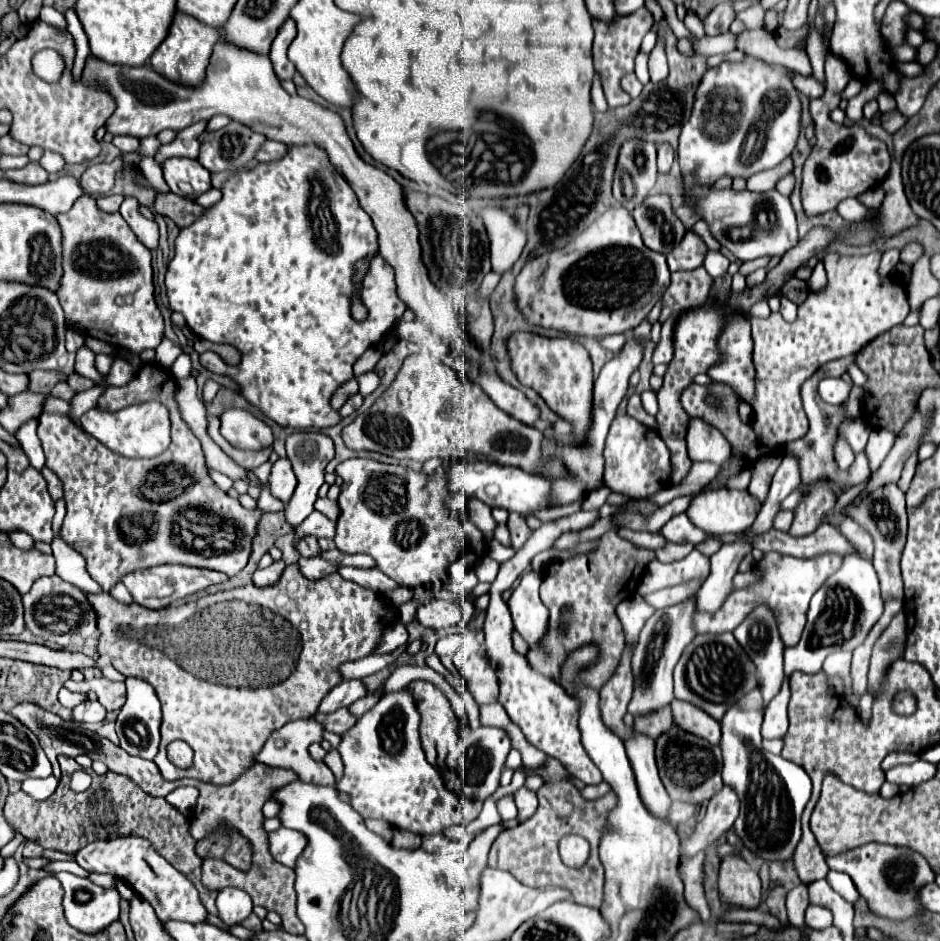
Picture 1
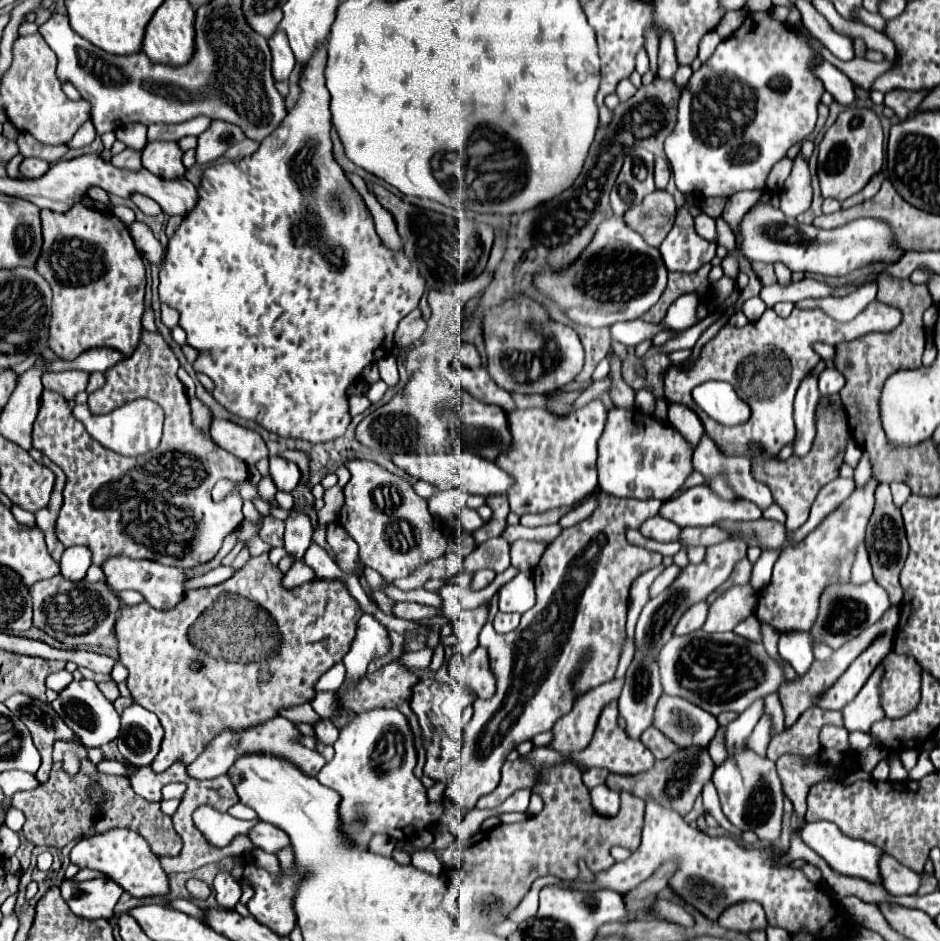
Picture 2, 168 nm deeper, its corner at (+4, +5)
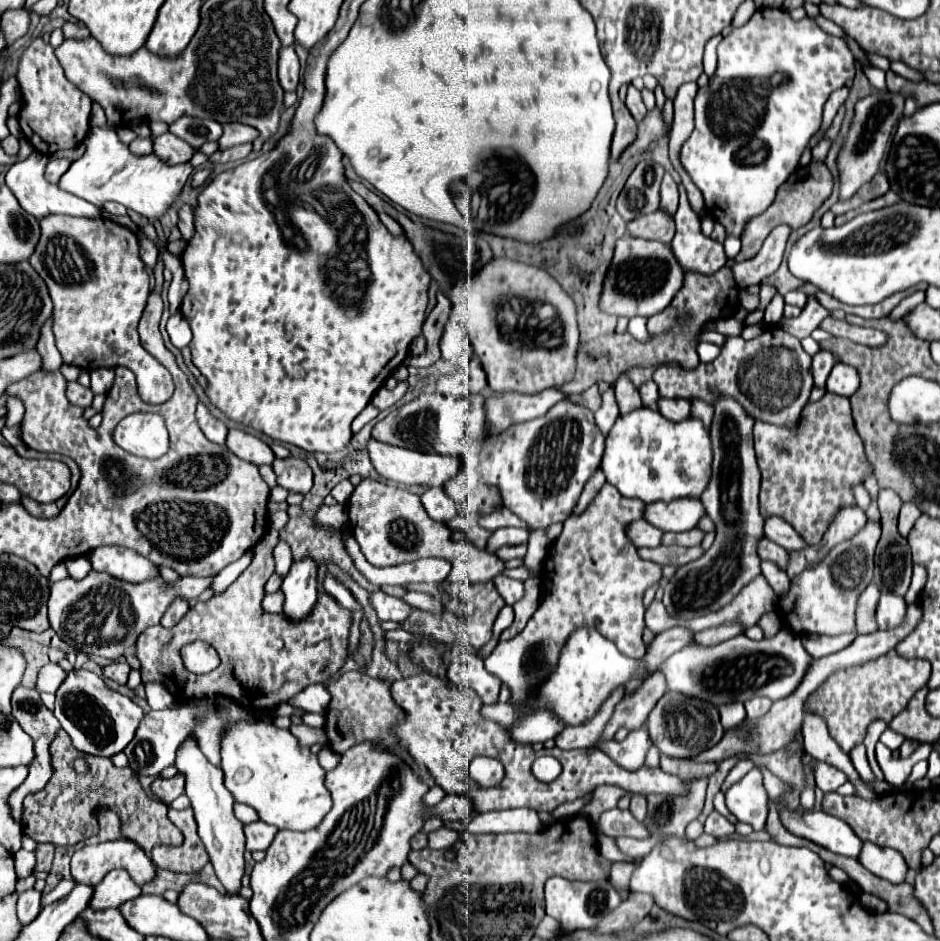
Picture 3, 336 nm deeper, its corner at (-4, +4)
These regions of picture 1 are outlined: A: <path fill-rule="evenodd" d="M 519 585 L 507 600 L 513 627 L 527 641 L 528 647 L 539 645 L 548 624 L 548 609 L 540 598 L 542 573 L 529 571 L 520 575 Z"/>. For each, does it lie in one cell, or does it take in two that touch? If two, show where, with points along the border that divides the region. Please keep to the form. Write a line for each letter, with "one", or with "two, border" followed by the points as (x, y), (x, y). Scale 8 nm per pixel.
A: one

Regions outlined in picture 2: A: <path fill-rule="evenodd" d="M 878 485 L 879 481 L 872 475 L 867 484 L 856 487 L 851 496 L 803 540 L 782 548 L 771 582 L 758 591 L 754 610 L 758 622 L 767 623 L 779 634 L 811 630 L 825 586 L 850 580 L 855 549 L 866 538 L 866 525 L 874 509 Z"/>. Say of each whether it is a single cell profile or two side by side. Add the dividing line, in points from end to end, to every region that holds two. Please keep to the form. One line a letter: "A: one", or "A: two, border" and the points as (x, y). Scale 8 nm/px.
A: one

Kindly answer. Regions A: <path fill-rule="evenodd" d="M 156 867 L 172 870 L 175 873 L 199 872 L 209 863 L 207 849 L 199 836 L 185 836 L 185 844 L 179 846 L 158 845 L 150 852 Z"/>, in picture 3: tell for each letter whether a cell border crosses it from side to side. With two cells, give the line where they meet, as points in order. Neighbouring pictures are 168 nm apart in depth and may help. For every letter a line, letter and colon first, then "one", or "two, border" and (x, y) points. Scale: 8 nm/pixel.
A: one

